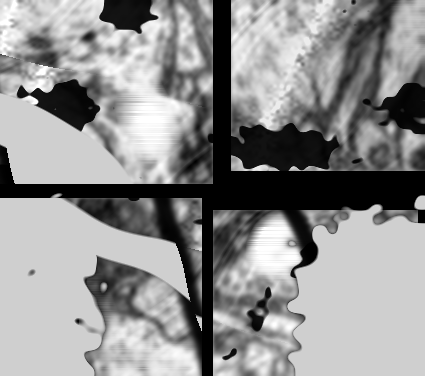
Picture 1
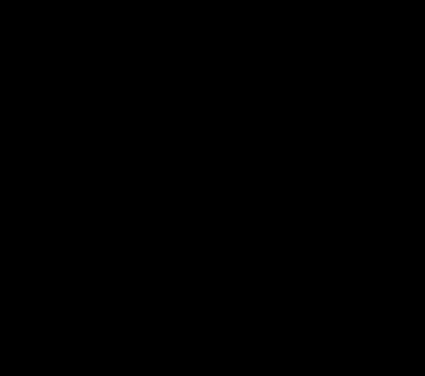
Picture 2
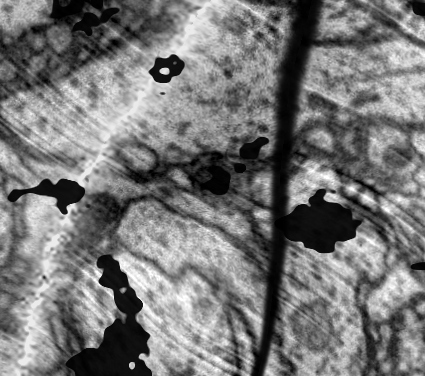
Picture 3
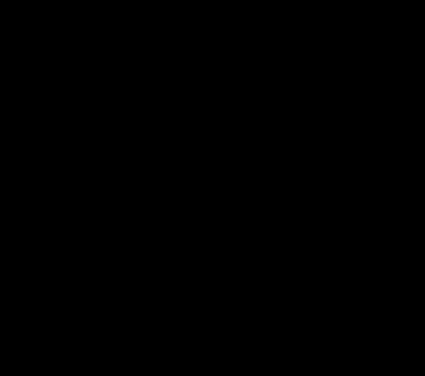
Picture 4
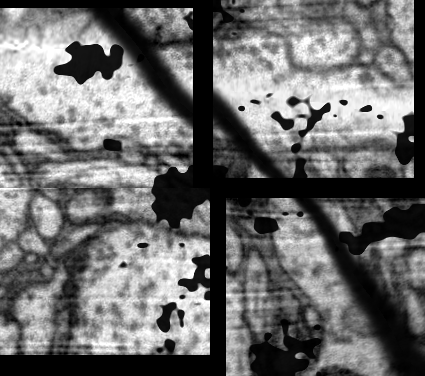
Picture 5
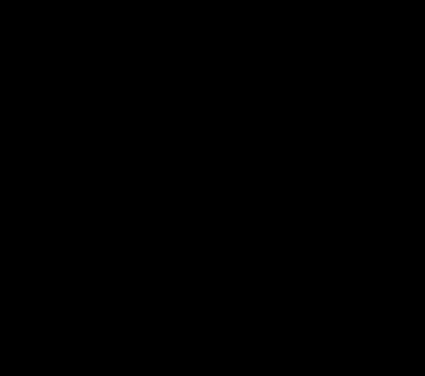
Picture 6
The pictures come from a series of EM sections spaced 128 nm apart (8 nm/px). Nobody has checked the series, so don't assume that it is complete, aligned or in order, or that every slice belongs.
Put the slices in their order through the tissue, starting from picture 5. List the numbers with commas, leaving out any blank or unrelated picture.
5, 3, 1

